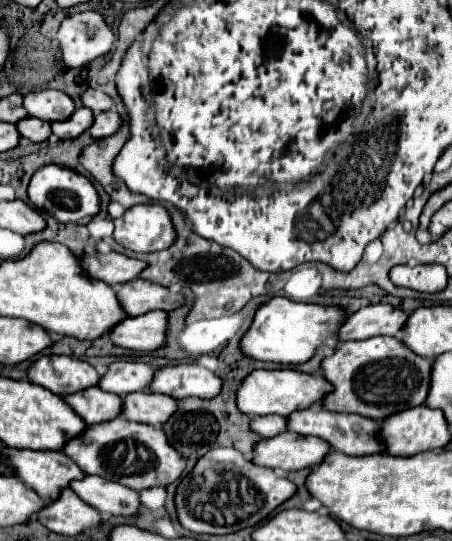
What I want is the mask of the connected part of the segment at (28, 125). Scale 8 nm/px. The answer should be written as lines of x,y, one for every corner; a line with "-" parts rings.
25,118
17,122
17,128
23,138
33,140
33,142
45,142
51,136
51,124
37,118

